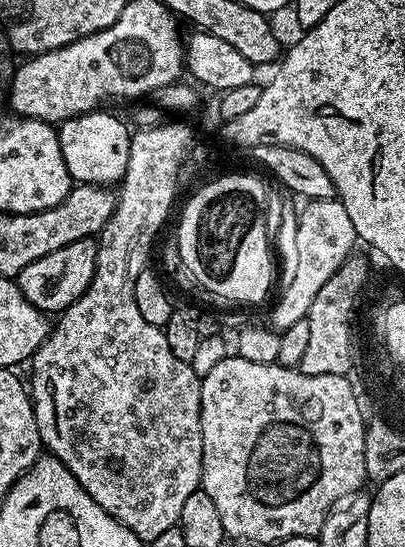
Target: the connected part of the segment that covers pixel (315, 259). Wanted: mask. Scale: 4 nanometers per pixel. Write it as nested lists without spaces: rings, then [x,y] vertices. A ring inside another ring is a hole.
[[[312,200],[305,206],[306,209],[302,208],[297,213],[297,269],[288,277],[287,284],[290,285],[283,290],[282,297],[275,302],[274,309],[270,312],[269,323],[278,330],[289,328],[298,320],[306,318],[312,301],[316,299],[316,294],[320,294],[324,282],[328,282],[328,278],[340,270],[342,263],[355,251],[354,244],[359,243],[352,218],[348,218],[348,210],[344,210],[341,200]]]

